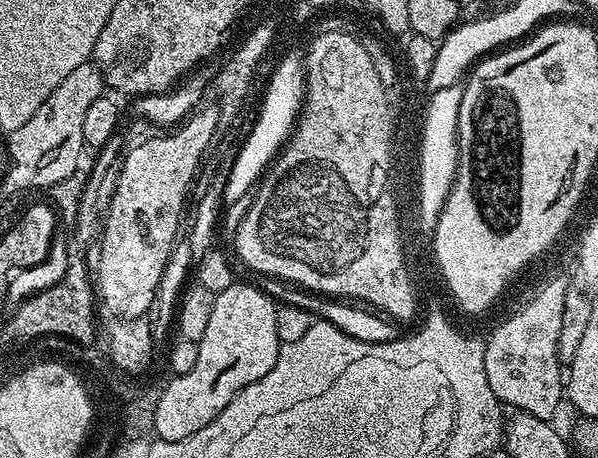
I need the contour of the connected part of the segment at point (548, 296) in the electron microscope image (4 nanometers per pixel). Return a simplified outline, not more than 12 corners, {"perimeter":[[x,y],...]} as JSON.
{"perimeter":[[550,280],[485,345],[503,405],[553,421],[564,282]]}

